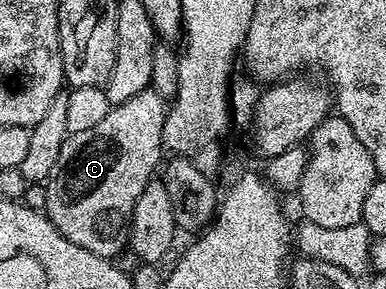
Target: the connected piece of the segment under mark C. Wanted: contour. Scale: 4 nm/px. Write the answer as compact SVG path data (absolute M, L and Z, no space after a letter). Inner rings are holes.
M149 89L138 93L138 97L130 97L130 101L109 106L106 117L102 117L98 125L85 129L83 133L68 136L58 153L54 173L50 173L47 183L42 187L42 210L54 229L66 237L66 241L74 241L74 245L82 245L82 249L90 249L90 253L103 259L112 259L120 250L128 247L128 222L132 220L134 205L162 163L160 151L165 150L162 137L165 114L165 99Z

